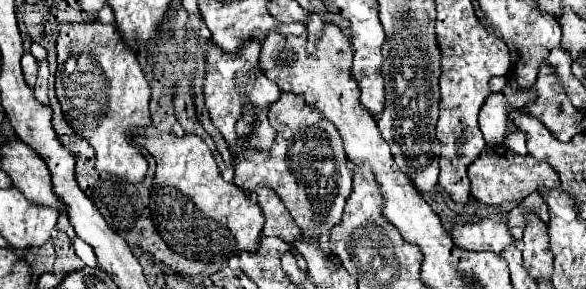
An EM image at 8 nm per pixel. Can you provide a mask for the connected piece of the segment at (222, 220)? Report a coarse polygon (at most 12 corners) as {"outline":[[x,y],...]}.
{"outline":[[156,134],[150,212],[180,256],[254,254],[262,210],[196,134]]}

